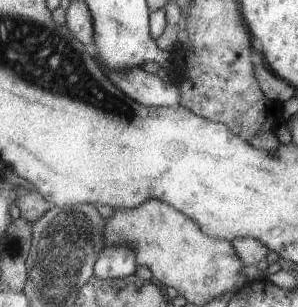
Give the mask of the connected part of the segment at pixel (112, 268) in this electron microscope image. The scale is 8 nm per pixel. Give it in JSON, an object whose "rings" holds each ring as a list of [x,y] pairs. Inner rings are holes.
{"rings":[[[108,244],[95,261],[94,275],[100,279],[123,278],[136,271],[135,251],[126,244]]]}

